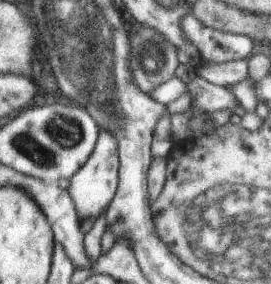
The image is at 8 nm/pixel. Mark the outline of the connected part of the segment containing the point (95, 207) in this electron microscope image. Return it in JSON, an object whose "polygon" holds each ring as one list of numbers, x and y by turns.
{"polygon":[[101,126,98,146,94,155,91,155,90,162,70,180,70,187,68,188,75,201,81,221,89,218,96,219,98,215,105,211,105,207,109,207,112,203,120,185,120,168,118,140,111,131]]}

